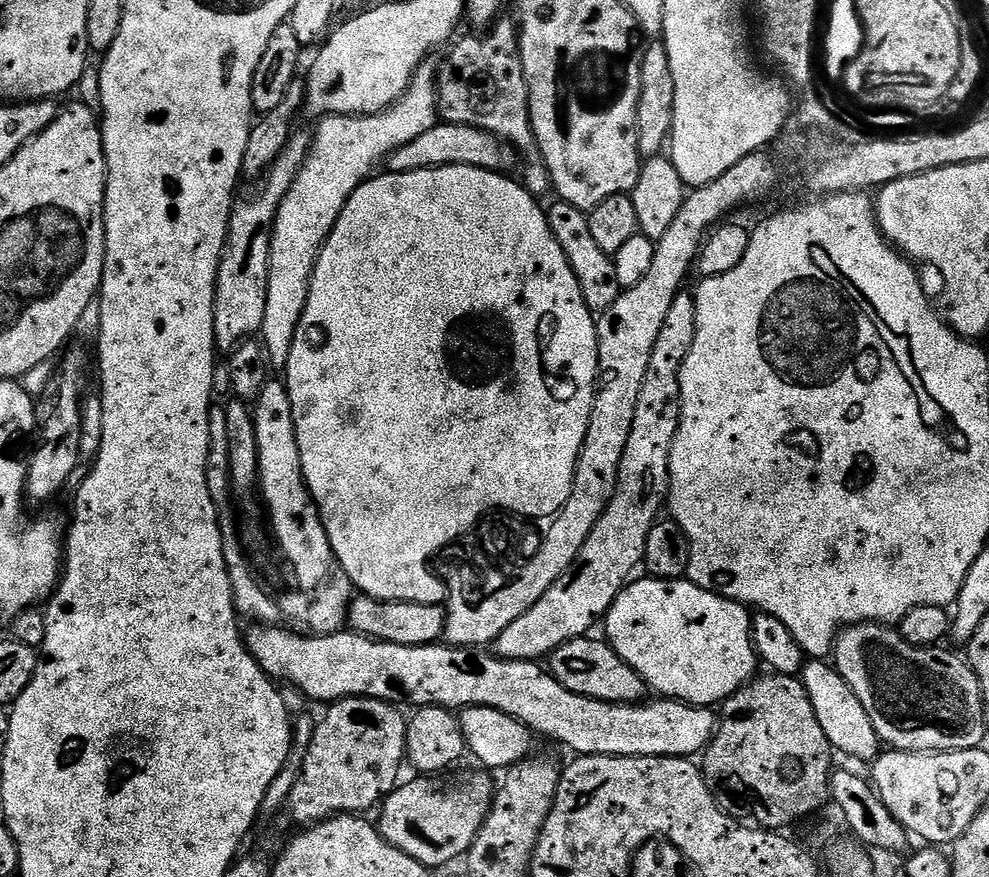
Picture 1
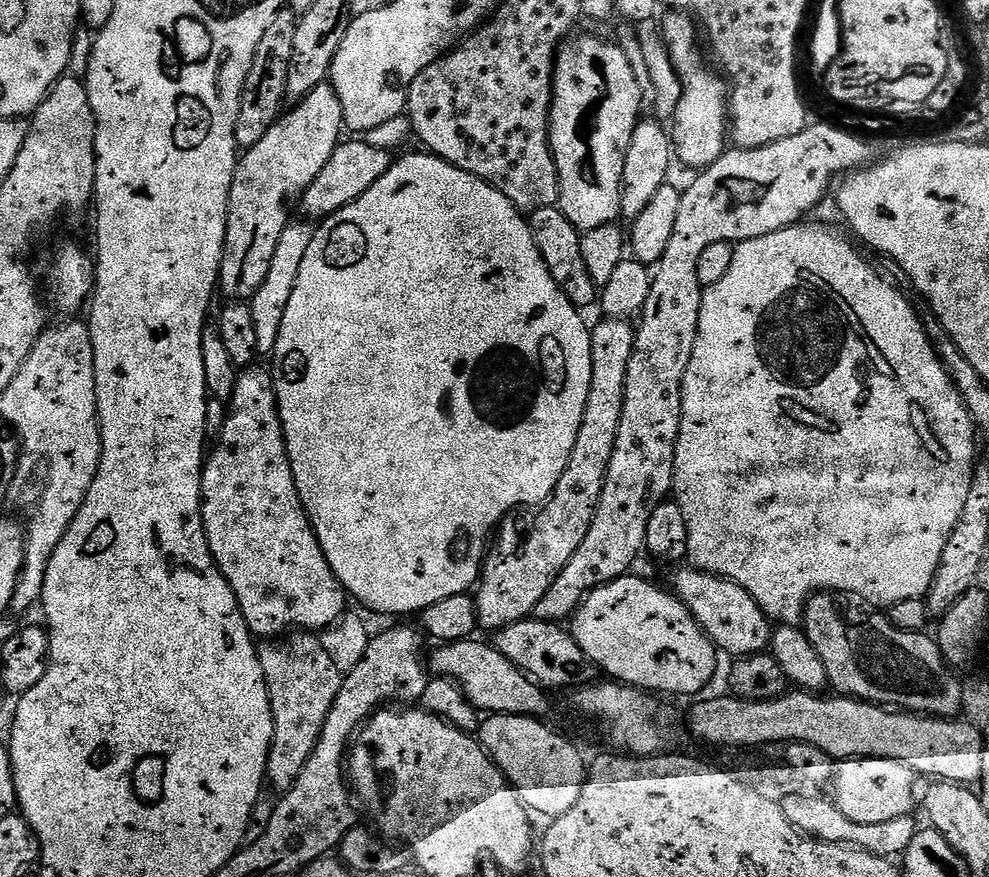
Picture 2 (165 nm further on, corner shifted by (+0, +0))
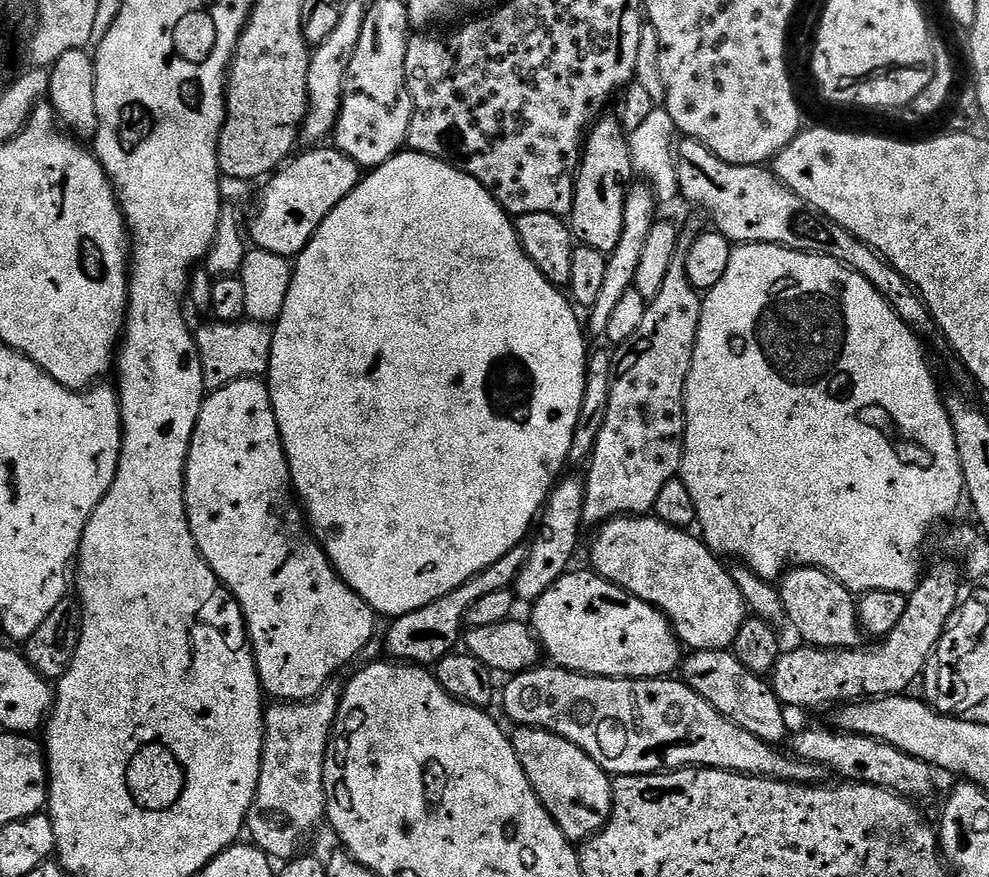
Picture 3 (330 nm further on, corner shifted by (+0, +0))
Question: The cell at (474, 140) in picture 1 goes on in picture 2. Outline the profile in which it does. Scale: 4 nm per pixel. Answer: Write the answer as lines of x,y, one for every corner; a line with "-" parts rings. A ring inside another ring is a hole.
364,138
352,139
356,140
345,139
336,147
334,154
330,154
330,162
326,162
322,174
318,174
318,178
314,178
314,182
310,182
310,186
302,194
306,215
316,216
315,218
332,216
342,206
366,194
366,190
370,190
370,186
374,186
374,182
378,182
378,178
382,178
386,170
390,170
394,156
389,149
370,146

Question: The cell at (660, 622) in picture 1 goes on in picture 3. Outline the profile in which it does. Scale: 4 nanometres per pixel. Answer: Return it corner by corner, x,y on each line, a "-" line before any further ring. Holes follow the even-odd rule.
595,571
565,572
546,594
531,605
530,627
553,665
587,676
612,676
615,680
659,680
673,675
681,667
682,645
676,639
672,623
653,604
622,590
616,584
603,580

